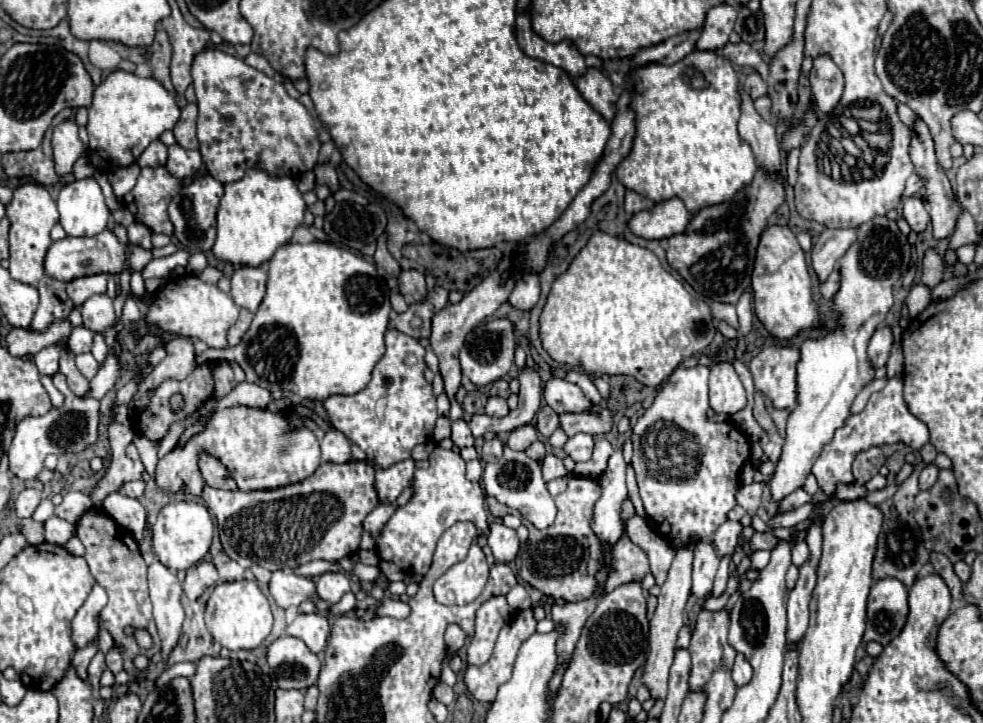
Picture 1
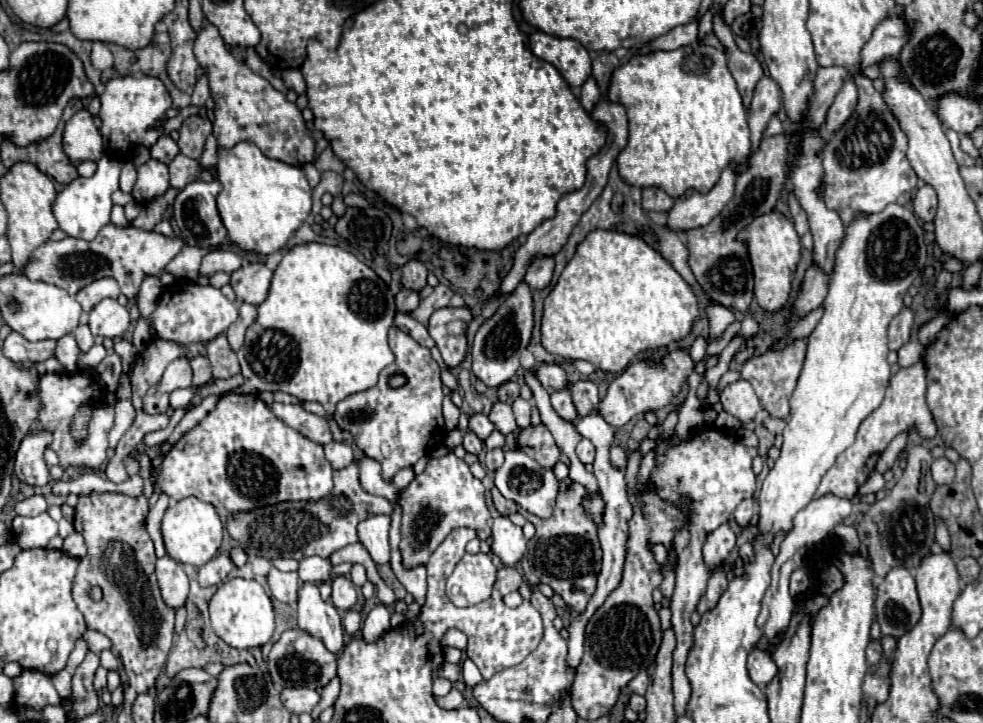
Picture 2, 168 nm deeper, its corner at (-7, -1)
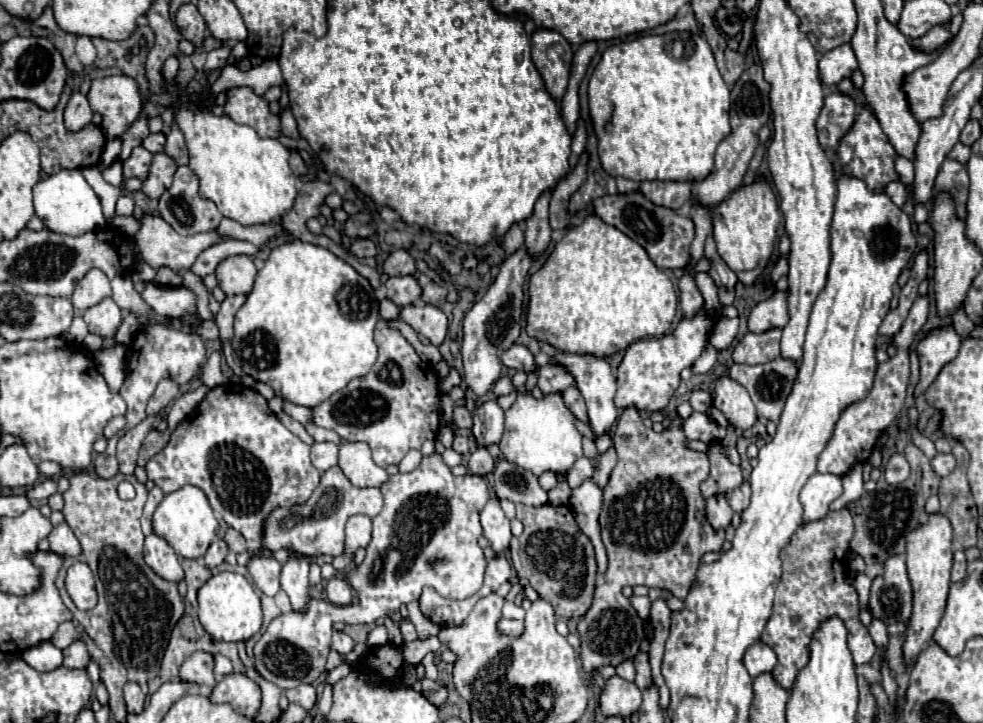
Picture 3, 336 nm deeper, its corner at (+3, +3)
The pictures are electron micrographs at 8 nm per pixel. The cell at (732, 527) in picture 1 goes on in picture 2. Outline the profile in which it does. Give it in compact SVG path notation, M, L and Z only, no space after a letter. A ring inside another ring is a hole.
M746 499L746 501L742 501L738 507L736 507L736 511L734 511L734 521L740 525L740 527L746 527L748 523L750 523L750 519L752 519L752 505L754 505L754 501L752 499Z

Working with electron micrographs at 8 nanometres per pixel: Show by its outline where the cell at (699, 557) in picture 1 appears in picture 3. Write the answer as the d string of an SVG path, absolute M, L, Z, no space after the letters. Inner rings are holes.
M716 493L706 499L706 515L708 515L710 525L716 531L724 531L724 527L732 521L732 515L734 515L724 493Z

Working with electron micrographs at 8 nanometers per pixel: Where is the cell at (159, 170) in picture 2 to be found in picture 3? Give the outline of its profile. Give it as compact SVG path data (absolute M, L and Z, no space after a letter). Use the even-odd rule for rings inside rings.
M142 145L134 147L132 149L132 155L122 163L124 165L124 177L130 179L130 177L140 177L140 179L146 179L148 175L148 169L150 169L150 163L152 163L152 153L146 151Z

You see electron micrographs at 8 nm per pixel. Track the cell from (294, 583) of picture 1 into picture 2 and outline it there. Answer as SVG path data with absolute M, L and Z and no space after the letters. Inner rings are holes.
M272 567L268 573L268 585L270 585L272 597L276 597L282 603L294 605L298 601L298 591L300 591L302 581L298 573L284 573Z

